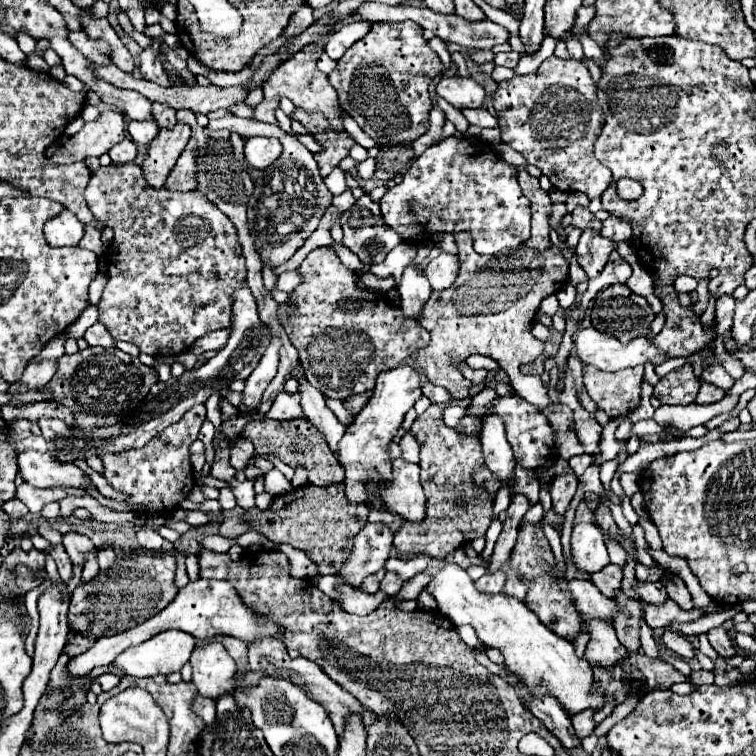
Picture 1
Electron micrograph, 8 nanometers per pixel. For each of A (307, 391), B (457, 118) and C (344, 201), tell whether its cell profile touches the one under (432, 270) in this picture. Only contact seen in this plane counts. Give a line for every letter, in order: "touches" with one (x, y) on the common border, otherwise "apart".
A: apart
B: apart
C: apart

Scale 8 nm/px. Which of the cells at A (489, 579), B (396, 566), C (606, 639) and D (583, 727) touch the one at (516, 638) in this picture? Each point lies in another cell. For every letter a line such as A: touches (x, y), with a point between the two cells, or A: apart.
A: touches (486, 591)
B: touches (426, 564)
C: touches (587, 661)
D: touches (583, 710)

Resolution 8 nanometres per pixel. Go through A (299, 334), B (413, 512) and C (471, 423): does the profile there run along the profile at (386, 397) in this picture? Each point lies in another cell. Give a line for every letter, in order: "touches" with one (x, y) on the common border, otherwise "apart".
A: touches (385, 370)
B: touches (390, 475)
C: apart

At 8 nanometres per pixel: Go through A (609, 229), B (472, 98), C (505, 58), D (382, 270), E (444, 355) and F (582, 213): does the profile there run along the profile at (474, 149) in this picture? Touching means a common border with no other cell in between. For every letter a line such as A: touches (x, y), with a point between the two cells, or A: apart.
A: apart
B: apart
C: apart
D: touches (409, 242)
E: touches (530, 213)
F: apart

